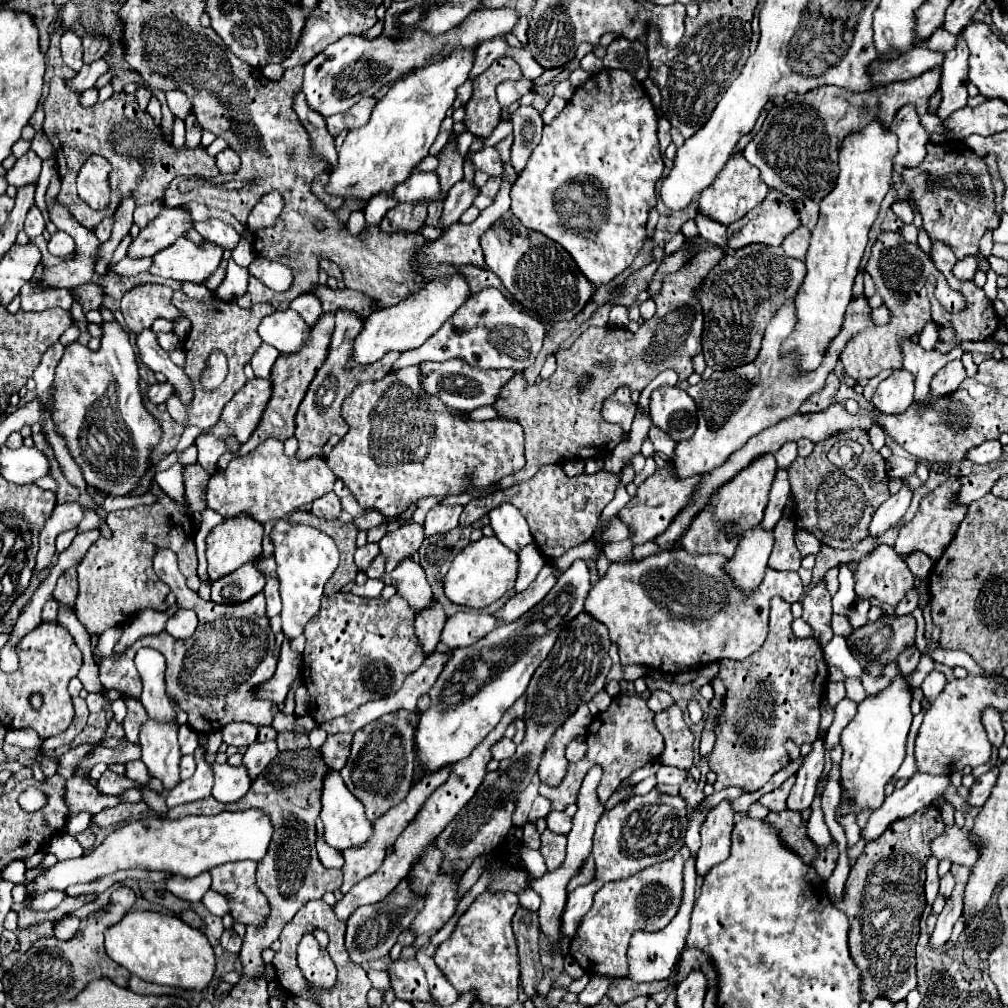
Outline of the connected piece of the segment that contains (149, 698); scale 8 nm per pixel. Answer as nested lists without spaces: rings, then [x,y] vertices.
[[[139,649],[135,655],[135,667],[143,681],[143,695],[141,703],[153,721],[169,723],[175,721],[175,709],[169,703],[163,683],[165,659],[155,649]]]

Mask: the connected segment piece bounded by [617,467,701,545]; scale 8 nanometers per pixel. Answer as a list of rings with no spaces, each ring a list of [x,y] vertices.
[[[665,467],[653,473],[647,481],[643,481],[637,487],[637,495],[631,497],[623,511],[617,513],[617,517],[623,519],[623,523],[629,529],[629,541],[641,545],[645,541],[655,539],[655,535],[661,535],[667,529],[667,523],[671,523],[671,519],[691,501],[699,477],[701,475],[695,475],[691,479],[675,479],[675,475],[671,475],[671,467]]]

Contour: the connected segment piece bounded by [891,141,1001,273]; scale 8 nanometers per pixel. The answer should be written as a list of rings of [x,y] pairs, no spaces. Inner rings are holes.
[[[959,141],[927,143],[925,161],[919,167],[903,169],[901,177],[903,183],[891,185],[899,197],[895,201],[909,201],[919,209],[929,239],[949,245],[957,261],[967,255],[977,257],[977,271],[987,273],[989,263],[979,257],[979,239],[999,225],[1001,215],[995,211],[995,193],[985,159]]]

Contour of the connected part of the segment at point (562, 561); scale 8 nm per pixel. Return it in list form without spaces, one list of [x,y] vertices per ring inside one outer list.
[[[590,539],[589,541],[569,549],[562,557],[551,561],[552,565],[560,570],[565,570],[577,559],[587,560],[594,557],[595,560],[600,556],[601,550],[598,550],[597,544]]]

